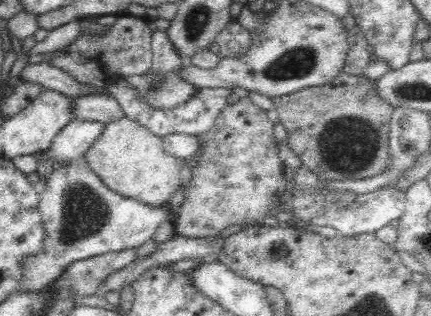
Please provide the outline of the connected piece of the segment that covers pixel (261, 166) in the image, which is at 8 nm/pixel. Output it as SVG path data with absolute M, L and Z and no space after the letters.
M243 97L234 105L226 105L216 126L198 136L199 144L203 143L203 154L198 166L192 168L192 180L185 189L185 198L180 204L179 212L172 221L174 235L188 238L218 236L230 225L260 222L270 214L286 187L280 172L283 162L278 158L273 125L265 111L254 105L250 98Z

